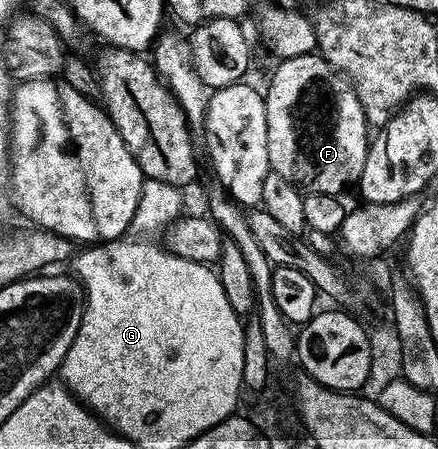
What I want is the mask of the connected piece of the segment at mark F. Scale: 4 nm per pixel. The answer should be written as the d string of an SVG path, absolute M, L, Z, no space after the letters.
M317 54L288 58L287 60L281 61L277 66L279 68L270 76L270 85L264 88L266 117L268 118L268 158L270 159L270 167L276 174L280 174L280 178L288 178L288 182L292 182L303 193L315 192L316 194L332 194L333 196L338 196L342 194L342 191L349 184L351 187L360 178L360 174L364 170L364 162L366 161L366 155L370 149L370 141L372 139L371 129L366 123L366 115L356 98L354 88L323 56Z

